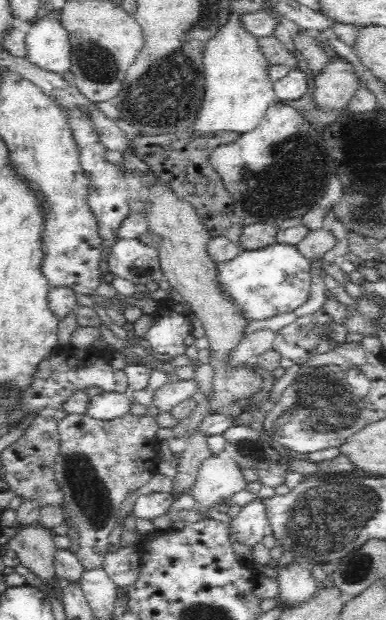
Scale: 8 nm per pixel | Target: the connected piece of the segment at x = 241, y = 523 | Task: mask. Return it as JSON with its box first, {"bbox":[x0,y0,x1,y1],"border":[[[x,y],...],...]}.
{"bbox":[227,500,267,548],"border":[[[261,500],[243,506],[227,526],[228,539],[243,548],[254,548],[263,542],[267,533],[267,517],[263,513]]]}

